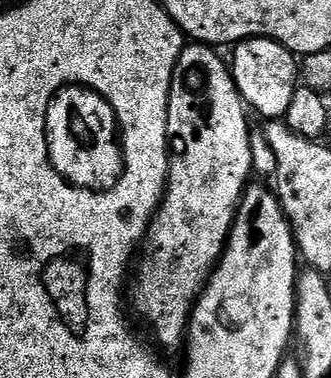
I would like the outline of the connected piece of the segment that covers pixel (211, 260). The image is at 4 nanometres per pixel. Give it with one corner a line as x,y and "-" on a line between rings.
189,43
182,49
177,60
177,66
173,72
171,91
169,92
169,106
167,107
167,119
169,120
169,181
165,184
165,195
161,198
161,206
157,208
157,213
153,216
153,224
149,226
148,234
143,242
145,258
141,262
139,262
140,260
136,262
135,273
137,269
137,278
134,281
132,278
131,281
131,289
133,285
133,309
153,328
158,343
165,349
178,348
177,350
180,350
186,344
189,331
189,315
193,308
197,306
197,298
205,292
205,287
209,284
209,278
213,276
213,270
216,269
221,254
225,251
225,245
229,242
229,232
237,214
237,204
241,202
241,196
245,194
245,187
250,184
251,174
253,173
251,143
249,142
250,114
247,112
245,100
242,99
241,93
237,89
232,68
227,64
226,58
224,61
217,53
220,52
214,46

